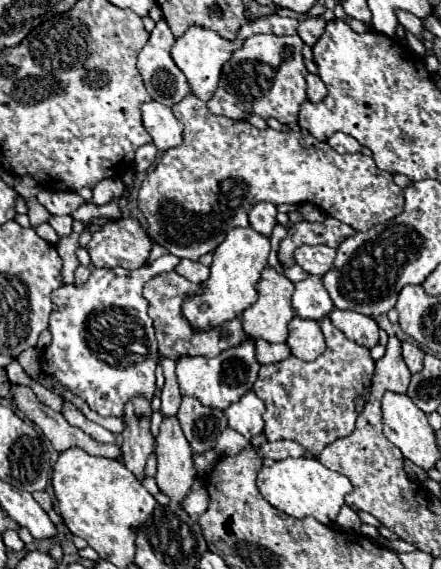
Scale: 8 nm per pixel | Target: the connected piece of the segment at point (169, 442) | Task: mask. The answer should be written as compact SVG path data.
M164 417L160 433L156 437L158 473L156 483L162 493L180 503L196 477L194 453L188 439L182 433L178 417Z

